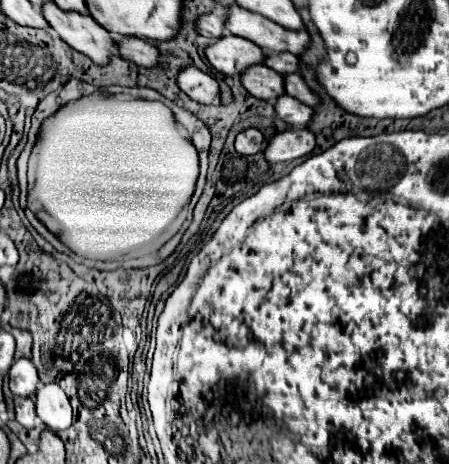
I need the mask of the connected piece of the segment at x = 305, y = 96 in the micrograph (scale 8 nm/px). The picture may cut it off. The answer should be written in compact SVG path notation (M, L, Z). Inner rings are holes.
M292 73L292 75L286 75L284 79L286 79L286 93L288 93L288 95L300 99L302 103L306 103L306 105L310 105L310 107L316 107L316 105L322 103L320 95L314 93L314 91L306 85L306 81L302 79L302 75Z

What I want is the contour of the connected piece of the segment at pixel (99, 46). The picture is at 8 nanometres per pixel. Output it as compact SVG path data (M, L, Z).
M46 3L42 7L44 17L50 27L76 51L90 57L96 65L108 65L112 59L112 49L116 39L100 27L90 15L80 15L76 11L62 11L60 7Z

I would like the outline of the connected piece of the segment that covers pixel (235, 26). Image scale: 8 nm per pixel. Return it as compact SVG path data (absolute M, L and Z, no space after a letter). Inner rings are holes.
M238 5L230 7L230 17L226 23L226 29L234 35L240 35L244 39L250 39L258 47L262 47L266 53L280 53L290 51L296 55L302 55L310 47L310 35L308 31L292 31L284 29L266 17L260 17L256 13L250 13Z

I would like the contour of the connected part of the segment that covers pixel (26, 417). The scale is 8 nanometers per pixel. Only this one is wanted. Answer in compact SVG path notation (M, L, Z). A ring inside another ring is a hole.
M14 397L16 405L16 419L22 423L26 429L32 429L36 423L36 411L34 411L34 399L30 397Z

